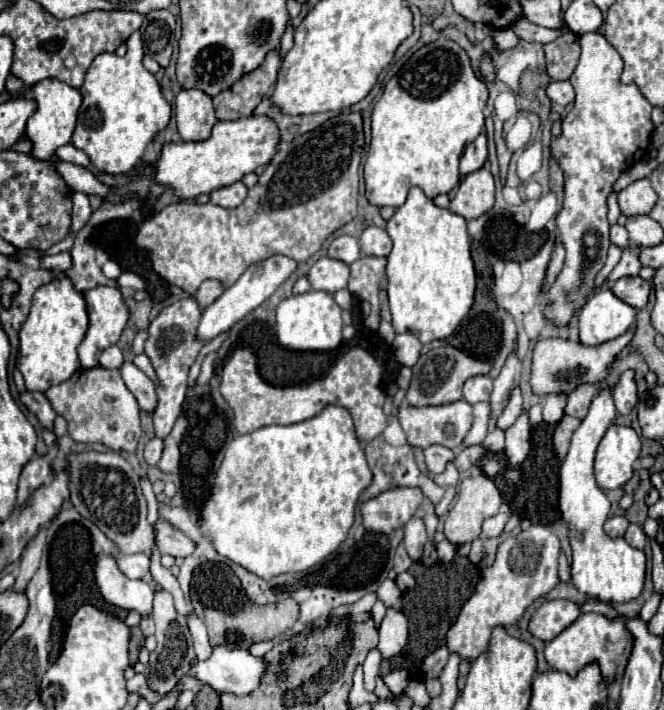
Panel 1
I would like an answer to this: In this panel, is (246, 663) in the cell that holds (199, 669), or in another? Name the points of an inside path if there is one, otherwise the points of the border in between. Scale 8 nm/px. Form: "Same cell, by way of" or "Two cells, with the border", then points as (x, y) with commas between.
Same cell, by way of (223, 663)

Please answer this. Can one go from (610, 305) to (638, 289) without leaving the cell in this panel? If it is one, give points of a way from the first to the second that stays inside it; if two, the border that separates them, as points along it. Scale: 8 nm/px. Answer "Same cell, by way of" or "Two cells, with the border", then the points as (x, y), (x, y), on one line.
Two cells, with the border (609, 286), (620, 300), (637, 308), (637, 310)

